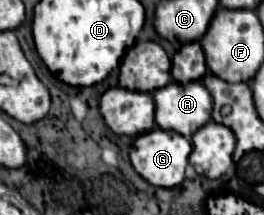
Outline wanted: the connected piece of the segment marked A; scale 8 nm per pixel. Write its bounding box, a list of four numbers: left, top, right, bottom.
[154,81,212,139]

